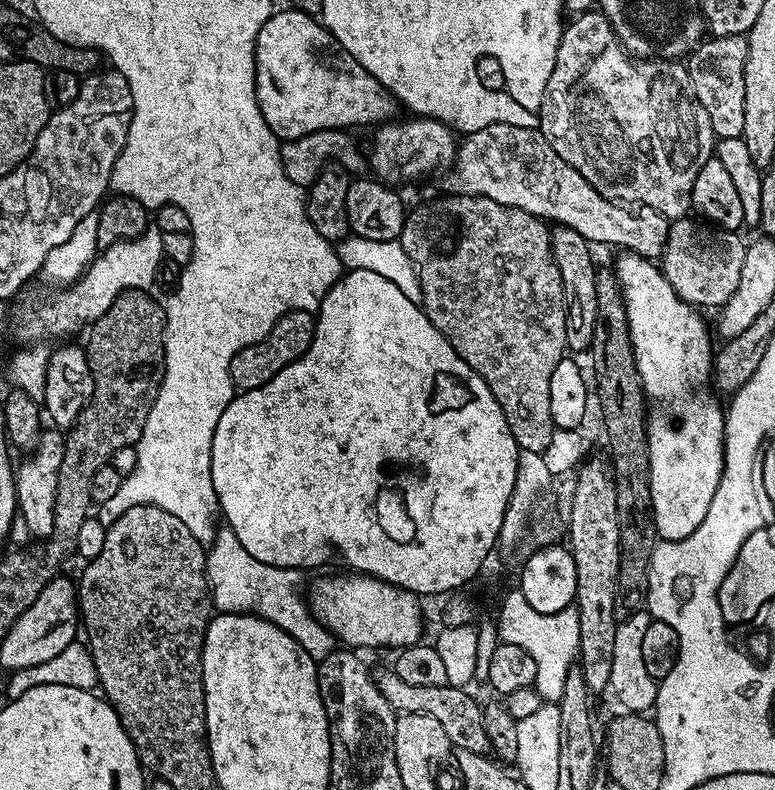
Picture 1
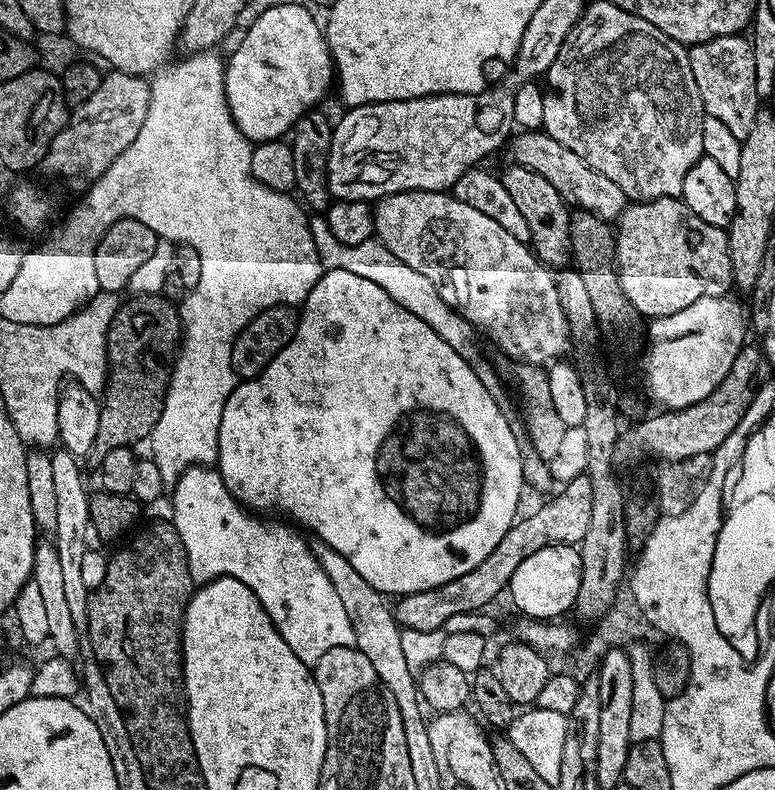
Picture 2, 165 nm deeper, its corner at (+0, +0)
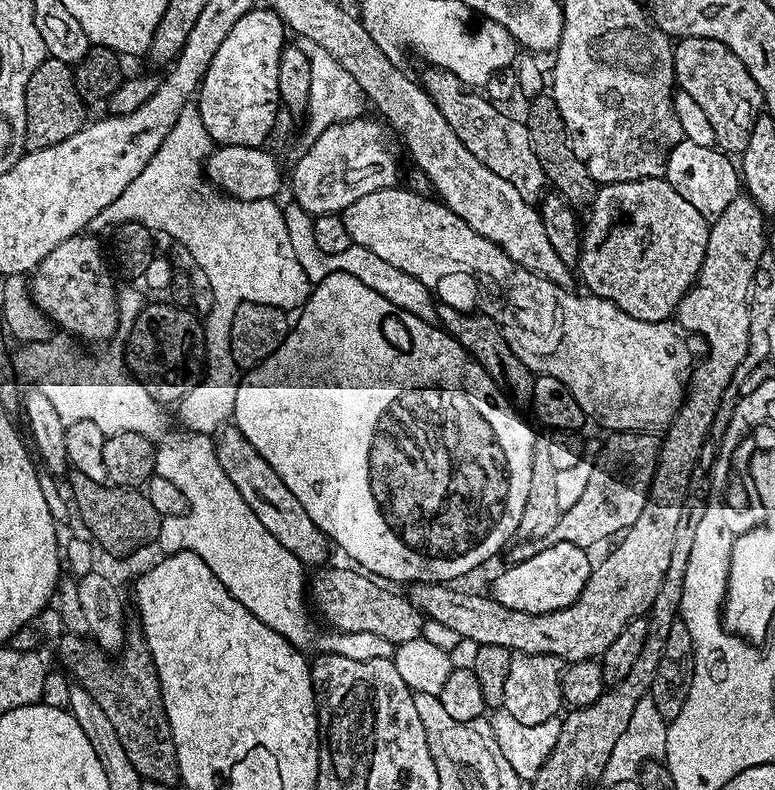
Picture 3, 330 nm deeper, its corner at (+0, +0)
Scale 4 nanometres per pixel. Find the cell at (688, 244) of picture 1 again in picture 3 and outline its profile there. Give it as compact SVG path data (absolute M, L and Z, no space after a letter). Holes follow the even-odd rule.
M658 176L599 185L586 215L588 224L586 220L582 228L578 265L579 279L581 276L588 287L585 289L591 295L614 302L614 306L639 320L668 320L700 275L700 267L706 258L709 217L694 210L694 206L670 186L667 178Z

